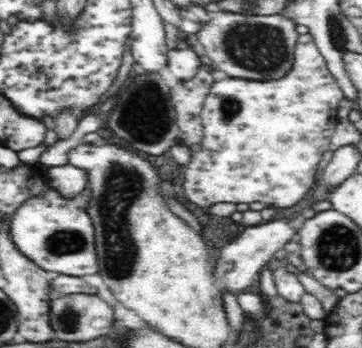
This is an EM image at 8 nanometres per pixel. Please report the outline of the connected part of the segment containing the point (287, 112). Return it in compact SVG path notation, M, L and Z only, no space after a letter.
M310 33L299 35L293 68L287 73L287 76L279 80L273 79L265 82L231 77L213 82L211 88L209 88L209 94L205 97L203 110L200 114L201 125L203 125L203 140L199 142L199 150L192 152L191 162L179 172L183 176L183 198L188 204L191 204L191 208L198 210L208 210L213 204L219 204L219 202L233 202L233 204L263 202L268 206L280 207L281 209L296 205L309 195L311 188L315 185L315 174L318 172L318 164L321 162L323 154L329 150L331 136L338 123L337 110L339 110L339 104L341 104L343 98L346 97L341 88L339 88L339 83L328 69L326 60L321 55Z

